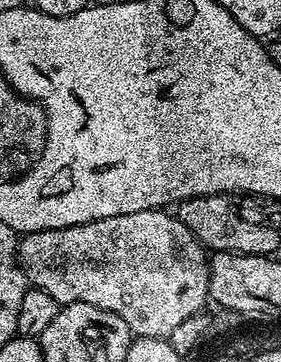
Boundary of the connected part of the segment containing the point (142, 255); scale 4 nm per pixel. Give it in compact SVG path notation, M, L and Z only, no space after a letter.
M164 208L131 211L131 215L115 215L111 219L99 219L75 227L26 233L20 238L17 247L17 260L25 274L26 282L34 289L47 291L47 295L51 295L51 299L55 299L58 306L70 305L71 303L91 303L91 307L103 307L103 311L111 311L115 315L119 315L123 319L123 323L127 323L127 327L132 331L134 338L163 337L168 339L171 331L175 331L175 327L179 327L179 323L183 323L183 319L191 319L191 315L202 312L206 308L204 306L205 301L207 305L210 300L207 250L200 241L195 239L195 235L191 235L191 231L187 231L187 227L183 227L179 218Z

